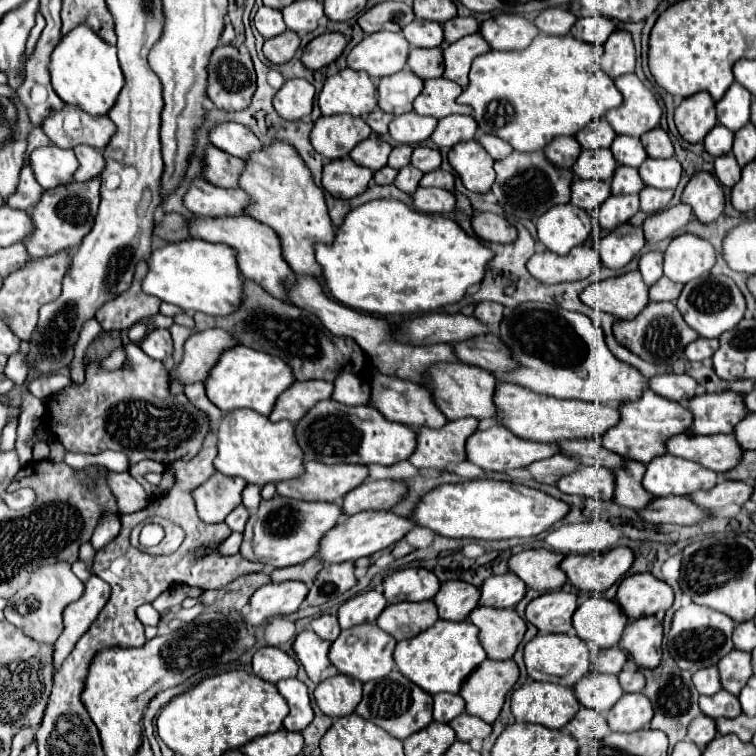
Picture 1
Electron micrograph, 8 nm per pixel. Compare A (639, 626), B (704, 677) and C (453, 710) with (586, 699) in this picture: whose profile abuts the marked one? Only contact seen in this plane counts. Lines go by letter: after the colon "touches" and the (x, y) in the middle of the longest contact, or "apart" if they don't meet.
A: apart
B: apart
C: apart

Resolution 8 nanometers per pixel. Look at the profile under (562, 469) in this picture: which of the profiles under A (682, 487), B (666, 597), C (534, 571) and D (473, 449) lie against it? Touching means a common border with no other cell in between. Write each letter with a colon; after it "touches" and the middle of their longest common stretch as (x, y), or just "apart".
A: apart
B: apart
C: apart
D: touches (542, 459)

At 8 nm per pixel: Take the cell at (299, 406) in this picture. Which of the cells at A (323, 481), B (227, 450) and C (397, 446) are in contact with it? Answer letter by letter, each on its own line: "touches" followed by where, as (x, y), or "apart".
A: apart
B: touches (280, 420)
C: touches (312, 406)

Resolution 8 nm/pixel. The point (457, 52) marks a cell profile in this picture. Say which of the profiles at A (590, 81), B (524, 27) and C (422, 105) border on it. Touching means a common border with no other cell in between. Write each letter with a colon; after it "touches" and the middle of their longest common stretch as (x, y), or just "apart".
A: touches (471, 66)
B: touches (484, 39)
C: touches (453, 81)

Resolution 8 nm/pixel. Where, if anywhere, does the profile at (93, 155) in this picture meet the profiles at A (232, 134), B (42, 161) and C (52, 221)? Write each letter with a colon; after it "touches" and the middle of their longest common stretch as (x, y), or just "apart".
A: apart
B: touches (78, 163)
C: touches (87, 180)

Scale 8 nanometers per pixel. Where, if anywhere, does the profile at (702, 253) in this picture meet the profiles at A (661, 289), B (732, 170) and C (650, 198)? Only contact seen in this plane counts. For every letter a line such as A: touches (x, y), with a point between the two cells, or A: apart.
A: touches (670, 279)
B: apart
C: apart

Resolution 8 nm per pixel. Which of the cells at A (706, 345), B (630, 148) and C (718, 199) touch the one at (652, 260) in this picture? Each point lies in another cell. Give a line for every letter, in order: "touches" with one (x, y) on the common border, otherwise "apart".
A: apart
B: apart
C: apart

